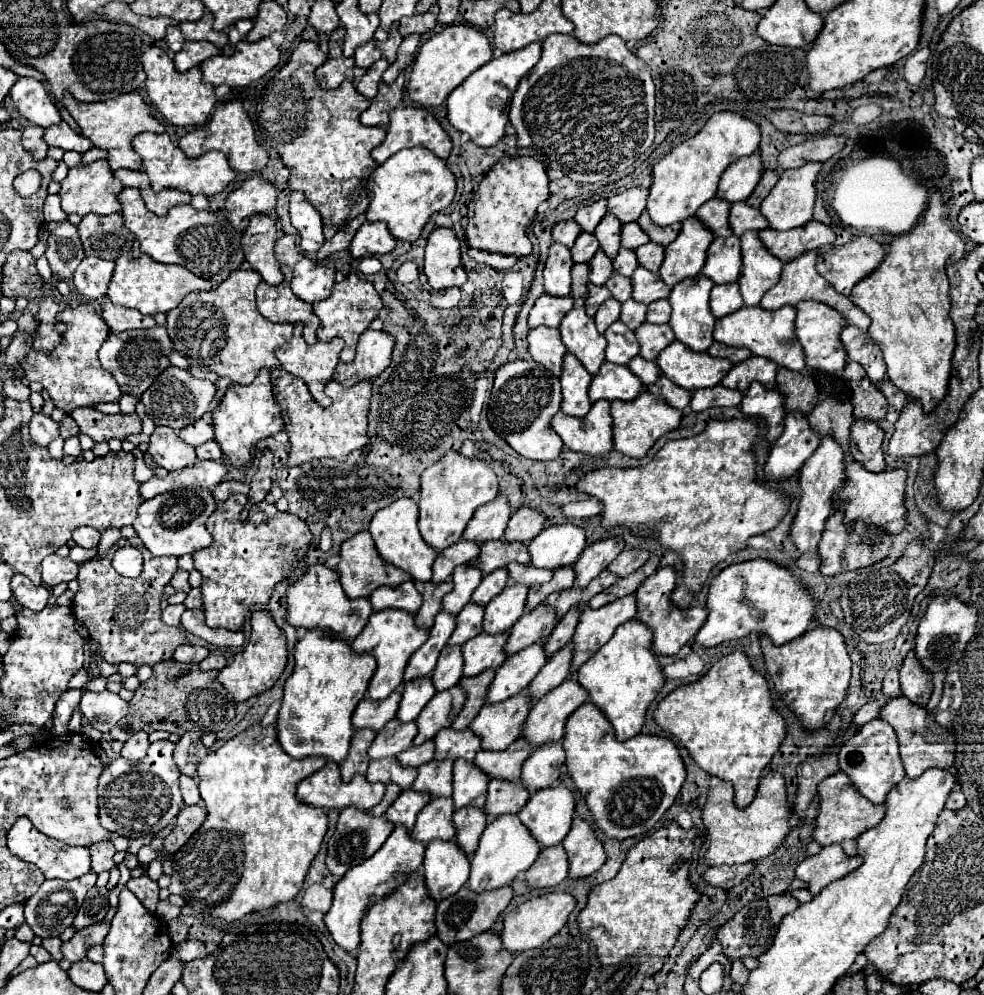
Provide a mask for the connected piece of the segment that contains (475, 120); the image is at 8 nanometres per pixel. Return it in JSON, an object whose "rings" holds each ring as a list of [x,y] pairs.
{"rings":[[[530,43],[528,47],[514,53],[504,53],[498,59],[492,59],[484,67],[474,71],[460,87],[456,87],[456,91],[452,91],[452,95],[448,95],[446,105],[450,123],[458,131],[468,133],[470,139],[480,147],[490,147],[496,141],[500,141],[500,137],[504,135],[504,127],[508,123],[510,101],[516,91],[516,85],[522,79],[522,75],[526,75],[538,63],[540,49],[540,43]]]}

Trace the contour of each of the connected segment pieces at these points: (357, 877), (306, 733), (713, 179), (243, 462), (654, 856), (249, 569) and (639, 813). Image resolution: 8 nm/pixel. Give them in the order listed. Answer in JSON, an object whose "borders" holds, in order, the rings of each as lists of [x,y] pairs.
{"borders":[[[[398,825],[392,835],[386,839],[384,847],[380,847],[380,851],[376,851],[376,855],[368,857],[364,863],[352,867],[352,871],[348,871],[348,875],[344,875],[336,887],[334,887],[334,903],[330,907],[330,911],[324,917],[324,923],[328,927],[328,931],[332,933],[334,941],[346,949],[346,951],[356,951],[360,945],[360,921],[362,917],[368,913],[368,909],[380,901],[384,895],[392,893],[396,887],[400,887],[404,883],[404,879],[408,879],[410,873],[418,871],[418,867],[422,865],[424,859],[424,851],[426,845],[412,839],[410,831],[402,825]]],[[[310,629],[296,643],[294,657],[296,667],[284,685],[284,699],[276,721],[278,741],[290,757],[320,755],[342,763],[354,735],[350,717],[366,695],[376,671],[376,659],[372,653],[354,653],[348,641],[338,639],[326,629]]],[[[732,111],[714,113],[706,121],[702,131],[678,143],[668,155],[664,155],[654,165],[652,187],[648,197],[648,213],[652,221],[656,225],[666,227],[692,217],[706,201],[716,195],[722,171],[740,157],[752,155],[758,149],[760,139],[760,127],[754,121]]],[[[264,369],[256,375],[256,379],[250,385],[230,385],[224,399],[216,405],[214,413],[214,429],[216,429],[216,441],[220,449],[224,451],[224,457],[236,467],[244,469],[250,461],[250,449],[264,437],[276,435],[278,431],[284,429],[284,419],[280,413],[280,407],[274,401],[272,395],[272,383],[270,383],[270,373]]],[[[672,821],[668,827],[638,841],[628,851],[614,879],[592,887],[588,903],[578,915],[578,927],[594,941],[602,965],[616,965],[634,955],[640,975],[652,977],[662,969],[664,959],[670,955],[694,905],[702,897],[690,883],[696,837],[698,831],[694,827],[682,829]]],[[[230,501],[218,503],[216,511],[206,521],[206,527],[208,527],[210,535],[214,537],[214,541],[212,541],[210,547],[196,551],[192,557],[194,557],[196,569],[204,577],[200,589],[202,589],[202,599],[204,599],[206,625],[238,631],[244,625],[244,619],[250,613],[250,609],[254,605],[266,605],[272,597],[274,587],[280,581],[284,581],[296,569],[298,561],[308,551],[308,545],[312,541],[312,533],[310,533],[308,525],[302,519],[298,519],[290,513],[280,513],[276,509],[276,505],[270,505],[266,501],[260,501],[260,503],[252,505],[250,515],[246,517],[246,521],[240,519],[240,509],[236,509],[236,505],[234,507],[230,507],[230,505],[232,505]]],[[[590,701],[582,703],[566,721],[564,751],[566,751],[568,773],[574,779],[580,793],[584,795],[586,805],[588,805],[590,813],[594,815],[596,825],[600,827],[600,831],[604,835],[620,839],[620,841],[628,839],[628,837],[650,833],[654,829],[654,825],[660,821],[660,817],[670,809],[670,805],[674,803],[674,799],[686,779],[686,769],[684,769],[682,757],[672,739],[660,737],[660,735],[636,735],[628,741],[618,741],[606,715]]]]}

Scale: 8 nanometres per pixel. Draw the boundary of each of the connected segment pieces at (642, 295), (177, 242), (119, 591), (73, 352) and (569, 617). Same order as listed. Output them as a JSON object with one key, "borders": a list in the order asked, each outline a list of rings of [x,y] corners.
{"borders":[[[[638,267],[632,275],[632,287],[634,287],[634,293],[632,297],[640,303],[652,303],[652,301],[658,301],[658,299],[668,299],[670,295],[670,287],[660,279],[660,273],[652,273],[644,267]]],[[[128,187],[120,193],[122,215],[126,227],[140,239],[142,253],[150,255],[158,263],[176,263],[186,267],[198,277],[222,283],[228,275],[244,263],[242,251],[242,233],[236,229],[226,229],[228,223],[220,219],[216,213],[198,211],[192,205],[176,205],[164,217],[154,215],[146,209],[140,191]]],[[[138,537],[128,539],[144,553],[144,571],[136,579],[116,575],[112,567],[112,557],[116,547],[104,555],[96,555],[80,565],[76,577],[80,589],[76,591],[72,611],[86,625],[90,639],[98,645],[98,653],[106,663],[134,663],[134,665],[156,665],[164,659],[172,659],[178,645],[186,643],[186,635],[178,627],[170,627],[162,621],[160,601],[164,587],[170,583],[178,569],[176,557],[154,557]]],[[[80,303],[76,309],[64,307],[58,313],[58,321],[66,323],[66,331],[60,335],[60,343],[52,353],[30,349],[24,359],[24,371],[28,381],[38,381],[50,393],[56,407],[70,413],[78,407],[92,407],[94,403],[118,401],[120,387],[108,371],[102,369],[98,361],[98,351],[108,337],[108,325],[94,311],[92,303]]],[[[576,605],[560,619],[560,623],[556,625],[556,629],[552,631],[552,635],[546,641],[546,655],[554,655],[558,649],[562,649],[572,639],[574,631],[576,631],[576,625],[580,621],[580,615],[582,615],[582,611]]]]}

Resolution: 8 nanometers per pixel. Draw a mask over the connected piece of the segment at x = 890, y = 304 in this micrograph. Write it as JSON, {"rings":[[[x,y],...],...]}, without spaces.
{"rings":[[[934,193],[930,199],[930,205],[922,217],[922,221],[906,235],[894,237],[890,243],[890,249],[880,263],[880,267],[866,279],[862,279],[854,289],[852,289],[852,301],[870,315],[872,323],[868,327],[868,335],[878,343],[884,363],[886,363],[886,375],[888,379],[902,391],[906,393],[908,399],[916,399],[922,405],[922,411],[928,415],[936,409],[936,405],[946,397],[948,393],[948,381],[950,381],[950,371],[952,371],[952,355],[956,347],[956,337],[954,337],[954,325],[948,315],[950,311],[950,279],[946,275],[946,267],[950,259],[962,259],[966,245],[962,237],[952,229],[948,221],[948,211],[950,207],[942,201],[940,193]]]}

